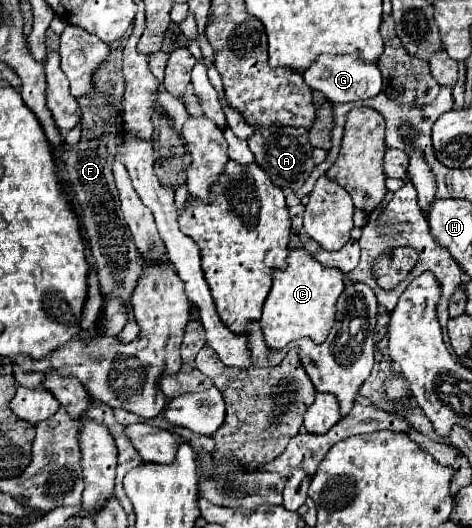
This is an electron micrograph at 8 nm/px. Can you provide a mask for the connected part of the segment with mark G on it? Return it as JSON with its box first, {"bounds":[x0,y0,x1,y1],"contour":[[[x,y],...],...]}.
{"bounds":[305,56,383,102],"contour":[[[321,56],[305,74],[305,82],[313,88],[323,92],[331,102],[357,102],[365,98],[373,98],[381,92],[383,80],[377,64],[367,64],[361,62],[359,58],[353,56],[341,56],[341,58],[331,58],[331,56]]]}

